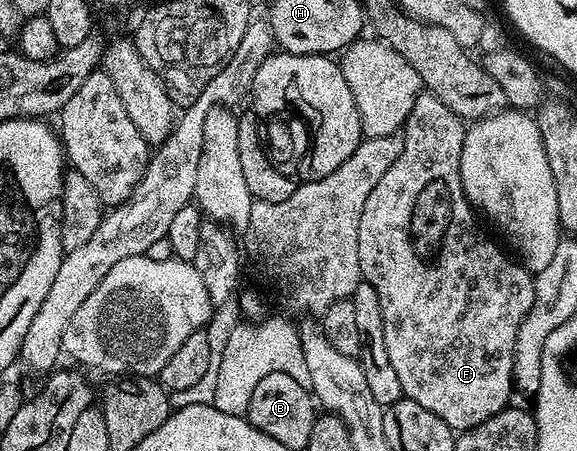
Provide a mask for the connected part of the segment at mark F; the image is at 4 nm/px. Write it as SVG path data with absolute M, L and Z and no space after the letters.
M427 91L420 92L418 99L414 99L414 107L410 107L410 115L402 130L402 155L394 159L394 167L390 167L390 171L386 171L386 175L378 179L374 191L370 191L370 199L366 199L366 207L362 207L362 219L358 223L360 276L370 283L370 287L374 287L374 291L378 291L378 303L382 303L382 327L386 331L386 351L390 355L394 372L398 375L398 383L402 383L404 397L426 407L426 411L434 411L434 415L438 415L438 419L442 419L442 423L446 423L454 431L478 427L486 423L486 419L498 415L498 411L509 408L513 390L514 347L524 316L530 311L530 307L534 307L536 282L535 276L519 260L511 256L508 258L486 234L476 230L477 214L466 199L460 174L465 128L465 122L458 115L454 115L454 111L450 111L450 107L442 103L442 99Z

